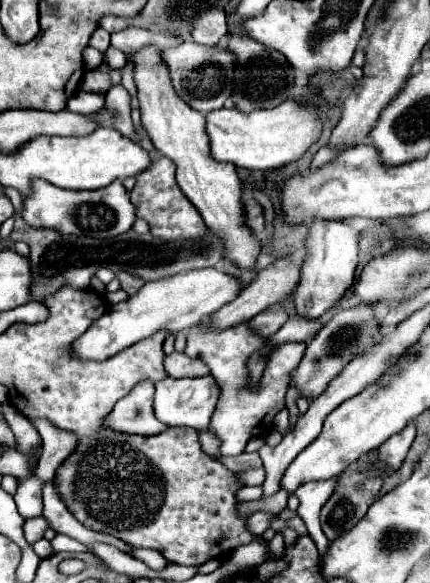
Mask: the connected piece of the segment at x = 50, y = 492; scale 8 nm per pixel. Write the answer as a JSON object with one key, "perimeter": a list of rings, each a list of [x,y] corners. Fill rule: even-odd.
{"perimeter":[[[46,481],[44,487],[44,517],[48,521],[48,525],[56,531],[56,533],[64,533],[84,545],[94,545],[94,543],[108,543],[108,545],[114,545],[116,549],[124,551],[124,553],[132,553],[132,545],[116,539],[116,537],[110,537],[106,533],[98,533],[98,531],[92,531],[92,529],[86,529],[82,523],[76,521],[76,517],[68,511],[68,507],[64,505],[64,501],[60,499],[60,495],[56,493],[56,487],[52,481]]]}

